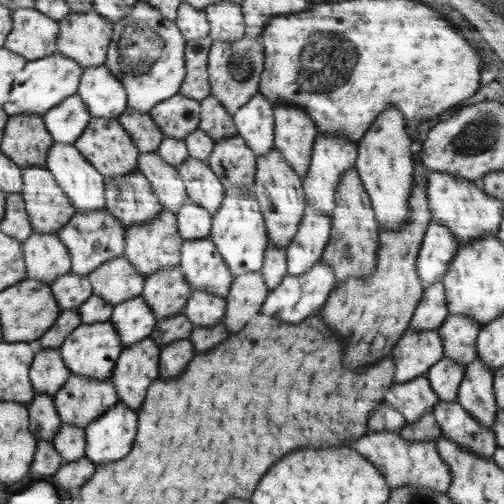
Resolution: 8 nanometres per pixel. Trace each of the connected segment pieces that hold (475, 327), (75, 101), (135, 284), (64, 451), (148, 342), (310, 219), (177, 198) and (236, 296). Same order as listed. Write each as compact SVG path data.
M449 315L437 329L445 346L444 358L454 360L456 364L468 366L477 359L477 336L481 325L472 317Z
M77 93L62 100L57 107L42 117L53 139L60 144L75 145L92 122L89 106Z
M125 254L92 271L88 280L93 294L100 296L113 307L141 296L145 288L145 277Z
M62 423L51 442L56 452L60 454L62 465L85 458L86 438L84 429L78 426Z
M149 336L121 351L111 376L120 402L138 411L144 406L149 387L158 380L158 344Z
M307 207L306 220L301 220L302 228L298 228L298 240L293 240L293 243L286 249L287 254L287 274L290 276L300 276L310 270L314 264L321 261L325 249L328 247L332 239L332 218L326 216L325 213L320 213L317 209Z
M156 151L140 154L137 170L148 178L153 192L166 211L177 214L188 202L188 192L177 168L162 160Z
M261 270L234 278L232 290L225 297L226 313L223 317L230 333L238 332L248 320L261 313L268 293Z

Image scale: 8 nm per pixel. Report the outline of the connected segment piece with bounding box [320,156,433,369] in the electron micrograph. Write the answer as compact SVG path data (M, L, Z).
M418 156L414 170L415 184L408 200L411 209L410 222L400 230L389 230L382 226L382 256L378 256L378 272L374 271L372 275L364 276L364 278L350 278L343 284L337 284L337 288L329 296L328 302L320 310L322 320L326 320L326 324L334 326L334 332L338 332L338 336L342 336L342 340L350 340L350 352L346 352L346 368L368 367L372 369L374 364L390 354L396 344L400 342L401 336L409 330L409 324L417 311L418 303L424 298L425 286L417 270L417 258L433 217L427 194L426 177L429 172L426 166L420 162L420 156Z

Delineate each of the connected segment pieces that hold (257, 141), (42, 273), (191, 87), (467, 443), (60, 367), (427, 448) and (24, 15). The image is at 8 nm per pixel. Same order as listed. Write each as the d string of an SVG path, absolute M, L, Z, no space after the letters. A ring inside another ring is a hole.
M264 96L253 98L233 113L238 134L253 149L257 157L266 156L276 147L275 109Z
M48 232L32 233L23 243L28 270L26 278L44 281L52 286L56 278L72 271L72 254L57 235Z
M204 36L204 38L194 38L185 43L186 72L179 93L192 100L201 101L211 94L211 86L208 82L208 50L213 44L213 39L210 36Z
M439 400L434 406L432 414L437 418L438 424L441 425L442 432L454 444L460 444L462 449L469 450L470 453L476 453L478 457L484 457L486 460L491 460L497 450L497 436L493 432L493 428L486 428L477 417L462 408L458 402L444 402Z
M42 348L31 362L29 378L37 393L54 397L70 374L60 356L60 348Z
M369 432L360 439L348 442L350 448L361 453L365 460L373 462L374 468L384 476L386 484L393 489L402 488L405 485L422 486L432 488L436 492L447 494L452 486L453 472L445 460L437 452L434 440L430 442L417 442L406 440L401 432Z
M35 8L11 11L13 27L6 37L4 48L30 60L38 60L57 53L60 24Z

